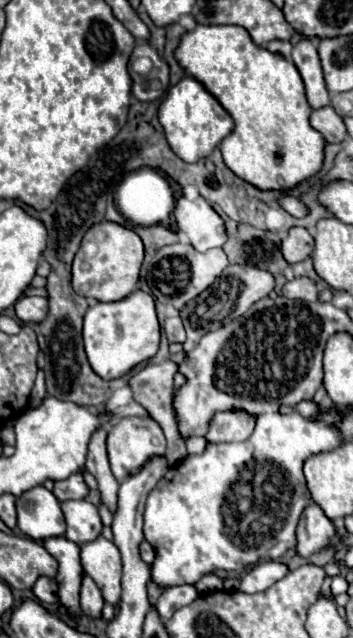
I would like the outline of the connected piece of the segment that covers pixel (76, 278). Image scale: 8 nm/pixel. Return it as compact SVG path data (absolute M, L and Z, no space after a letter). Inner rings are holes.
M114 222L94 224L82 238L82 246L72 264L72 288L84 298L98 302L116 302L136 290L140 266L144 260L144 246L134 230Z

